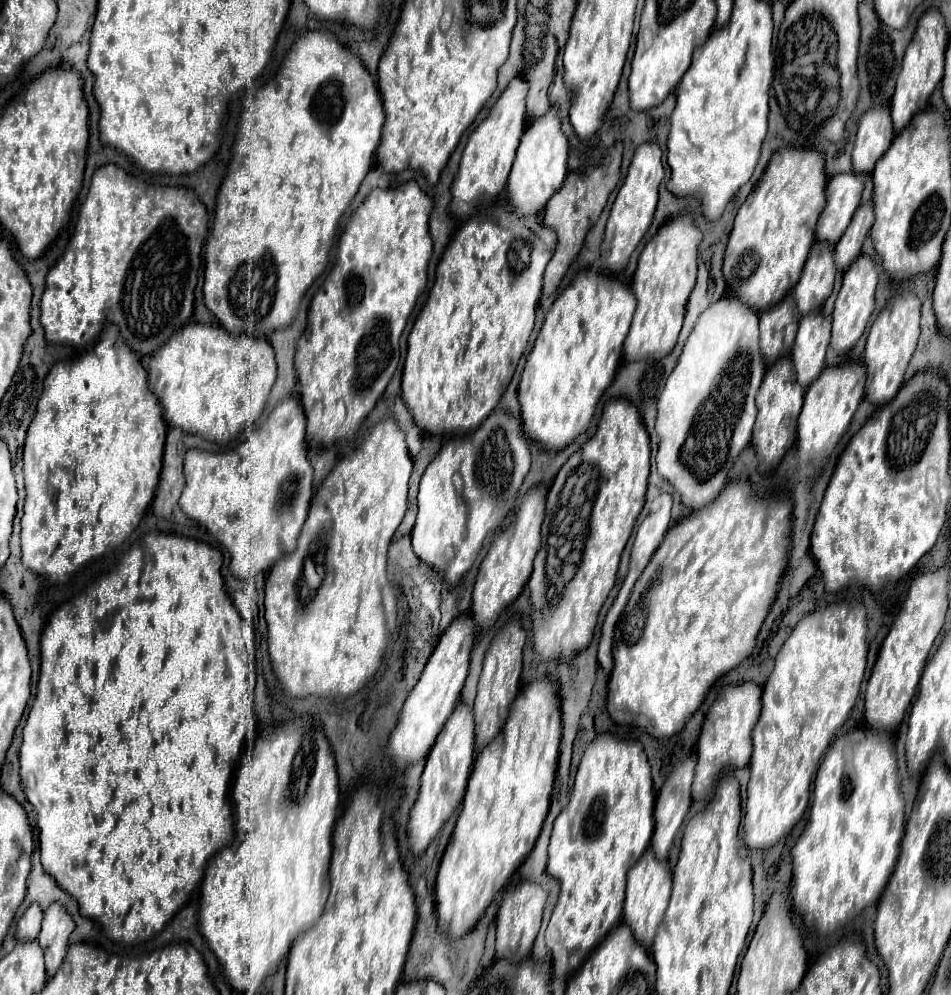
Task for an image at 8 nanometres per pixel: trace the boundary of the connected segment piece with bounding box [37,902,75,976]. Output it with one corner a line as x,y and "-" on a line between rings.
55,902
43,912
43,926
37,940
45,952
47,976
55,974
55,970
61,966
73,928
75,922
61,904

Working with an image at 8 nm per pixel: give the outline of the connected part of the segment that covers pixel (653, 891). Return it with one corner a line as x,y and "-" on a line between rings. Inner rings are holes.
651,848
637,860
637,864
627,872
627,892
625,892
625,906
623,906
623,922
633,930
633,936
643,946
651,946
655,930
663,920
667,902
671,896
671,868
665,860
657,860

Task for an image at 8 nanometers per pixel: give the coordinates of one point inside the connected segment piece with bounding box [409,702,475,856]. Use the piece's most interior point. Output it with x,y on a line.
449,763

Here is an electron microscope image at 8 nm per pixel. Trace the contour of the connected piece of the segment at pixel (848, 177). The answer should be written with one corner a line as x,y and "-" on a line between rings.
847,172
835,174
827,184
827,204
817,222
817,240
837,242
843,230
849,226
855,208
859,206
861,192
865,188
865,176

